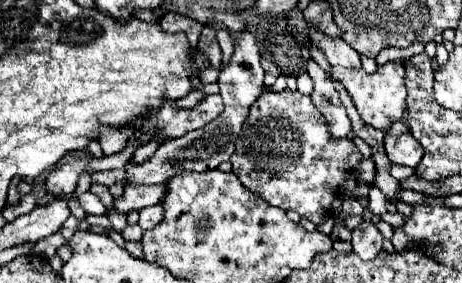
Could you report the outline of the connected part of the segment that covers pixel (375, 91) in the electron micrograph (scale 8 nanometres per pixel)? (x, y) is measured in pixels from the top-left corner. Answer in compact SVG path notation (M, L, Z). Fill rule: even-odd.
M400 60L386 62L386 64L378 66L378 70L374 74L368 74L362 68L336 68L336 66L332 66L330 74L348 90L358 114L362 116L362 120L366 124L388 132L392 122L402 120L406 116L406 88L404 88L406 68L404 68L404 62L400 62Z

